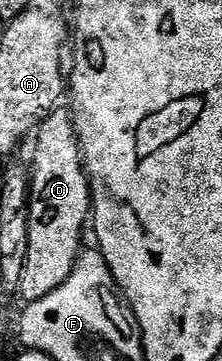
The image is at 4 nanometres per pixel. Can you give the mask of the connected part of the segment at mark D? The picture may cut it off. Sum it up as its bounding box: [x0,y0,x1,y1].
[19,106,90,300]

